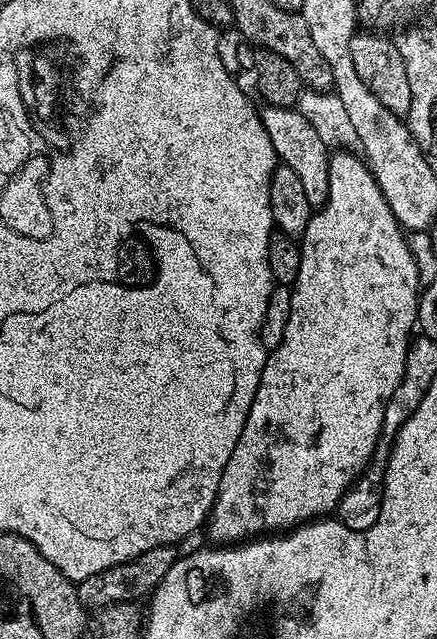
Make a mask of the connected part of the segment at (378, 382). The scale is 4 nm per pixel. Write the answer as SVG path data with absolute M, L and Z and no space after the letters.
M337 150L330 155L327 202L322 208L314 211L313 217L307 222L307 230L299 238L301 261L297 281L291 285L291 314L287 318L285 337L265 357L259 390L255 390L255 398L251 402L243 434L239 434L239 442L235 442L231 458L227 458L227 466L221 475L217 497L209 512L207 536L218 545L233 546L238 542L248 542L262 534L281 534L311 520L328 517L336 509L345 491L352 486L353 481L373 459L373 454L379 447L377 439L383 426L383 410L387 410L387 402L391 394L395 394L395 386L399 386L403 378L405 355L417 324L419 285L416 262L409 249L406 233L397 223L395 214L391 214L391 206L387 206L387 198L383 198L383 190L379 190L373 172L360 155L352 155L355 154L349 150Z

